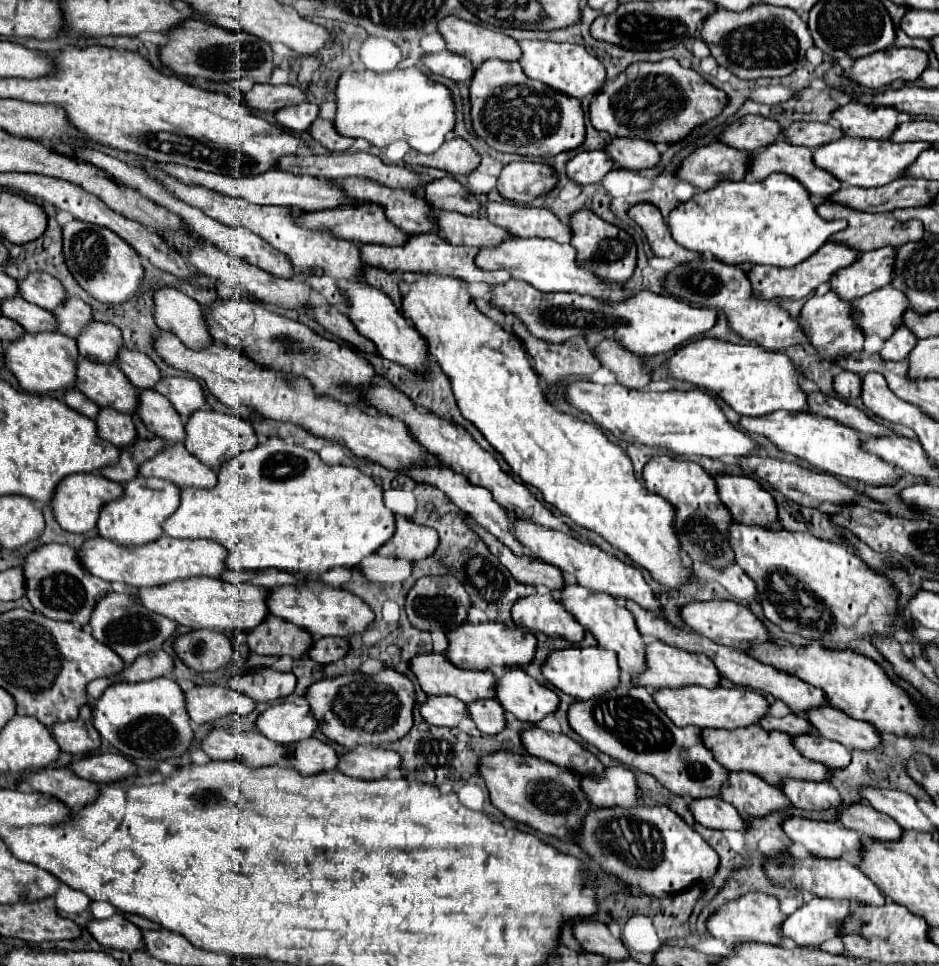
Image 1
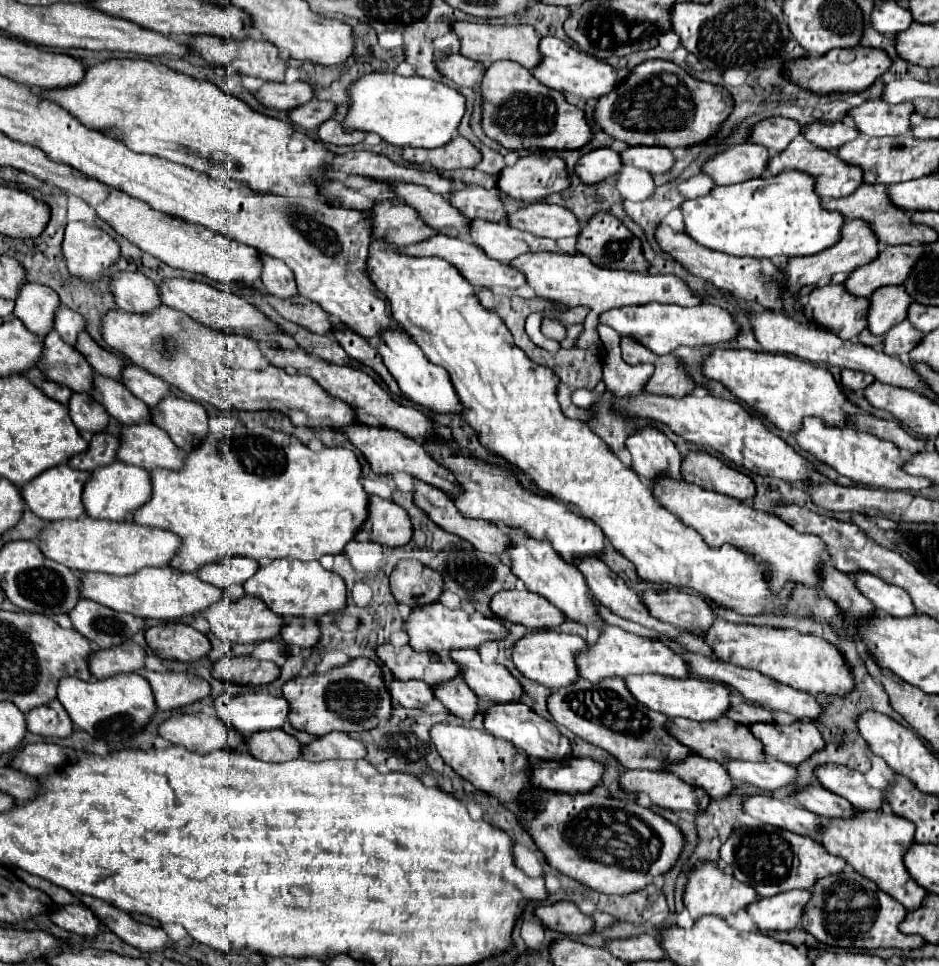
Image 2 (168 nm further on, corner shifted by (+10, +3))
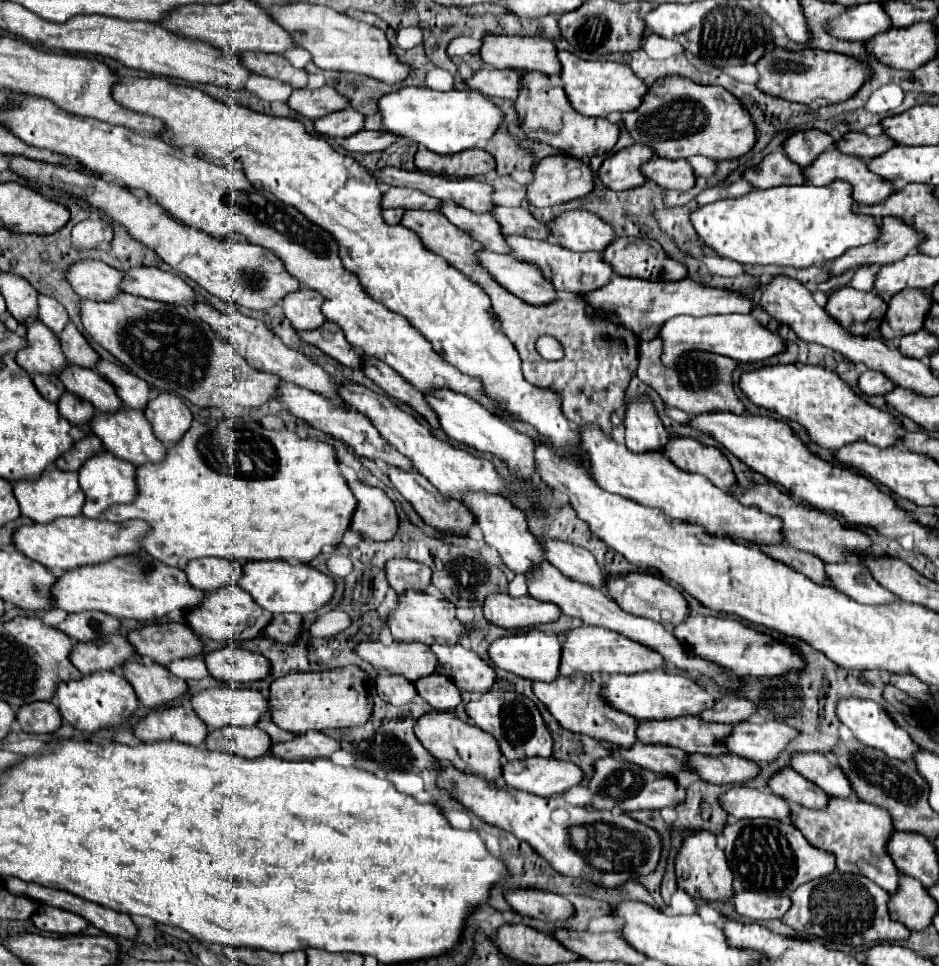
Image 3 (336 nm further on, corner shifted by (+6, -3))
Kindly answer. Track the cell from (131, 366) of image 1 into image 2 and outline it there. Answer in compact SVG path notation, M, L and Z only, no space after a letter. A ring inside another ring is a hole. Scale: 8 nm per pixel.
M82 331L76 339L76 345L74 345L76 351L84 353L84 357L88 359L90 367L98 373L98 375L104 375L104 377L112 377L112 379L118 379L122 377L122 367L124 367L124 359L116 353L110 353L106 349L102 349L100 345L94 343L92 337L88 337L86 331Z

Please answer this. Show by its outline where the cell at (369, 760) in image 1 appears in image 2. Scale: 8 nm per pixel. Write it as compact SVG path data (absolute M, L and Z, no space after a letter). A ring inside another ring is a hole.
M326 733L308 745L302 745L302 759L324 761L324 759L362 759L366 749L360 741L346 733Z

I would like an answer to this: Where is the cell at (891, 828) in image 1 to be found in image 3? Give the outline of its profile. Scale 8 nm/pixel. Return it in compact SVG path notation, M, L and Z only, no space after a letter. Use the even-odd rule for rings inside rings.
M790 767L770 779L770 789L786 799L790 805L800 805L808 809L828 807L828 795Z

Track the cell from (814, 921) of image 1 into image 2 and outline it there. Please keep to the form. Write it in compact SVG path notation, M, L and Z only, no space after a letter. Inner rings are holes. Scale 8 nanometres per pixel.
M786 891L750 903L746 913L760 929L790 931L798 927L800 913L806 903L808 903L808 891Z

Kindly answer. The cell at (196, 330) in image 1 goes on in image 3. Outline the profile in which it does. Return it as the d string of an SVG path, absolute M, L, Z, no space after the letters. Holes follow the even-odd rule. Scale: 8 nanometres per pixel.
M80 261L68 271L68 281L72 289L80 297L90 301L112 301L114 297L122 295L122 279L122 271L100 261Z

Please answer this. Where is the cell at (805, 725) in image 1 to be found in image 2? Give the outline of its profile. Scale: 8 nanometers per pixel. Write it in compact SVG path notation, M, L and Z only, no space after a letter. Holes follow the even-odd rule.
M754 703L732 705L732 707L728 707L728 711L726 711L724 715L730 717L730 719L740 721L740 723L744 723L744 725L752 725L752 723L756 723L756 721L764 721L764 723L772 721L772 713L770 713L766 707L754 705Z

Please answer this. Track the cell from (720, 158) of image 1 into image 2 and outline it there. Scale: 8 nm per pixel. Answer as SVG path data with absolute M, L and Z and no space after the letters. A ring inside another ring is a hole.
M730 145L724 153L716 155L704 165L704 173L710 175L718 185L742 183L748 179L762 177L768 169L768 161L770 151L762 145Z

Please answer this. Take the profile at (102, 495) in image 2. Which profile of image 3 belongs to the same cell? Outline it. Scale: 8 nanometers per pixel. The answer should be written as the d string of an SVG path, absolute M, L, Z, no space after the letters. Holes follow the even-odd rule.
M108 451L102 455L96 455L94 459L88 459L84 467L78 471L80 475L80 487L86 495L86 505L82 513L86 517L102 517L104 511L108 511L112 505L120 503L132 503L138 495L138 485L136 485L136 467L132 463L126 463L118 457L112 457Z

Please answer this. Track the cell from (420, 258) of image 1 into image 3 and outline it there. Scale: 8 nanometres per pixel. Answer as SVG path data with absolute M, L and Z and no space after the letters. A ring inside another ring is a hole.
M480 249L478 263L496 279L504 289L512 295L520 297L530 305L548 305L556 299L556 291L548 279L536 271L534 265L522 263L512 255L492 253L488 249Z

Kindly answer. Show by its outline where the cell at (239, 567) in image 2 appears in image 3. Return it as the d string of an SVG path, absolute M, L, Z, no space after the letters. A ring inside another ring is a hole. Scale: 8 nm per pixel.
M216 557L194 559L184 569L192 587L204 593L212 593L230 583L238 583L240 571L242 571L240 561L228 561L228 559L216 559Z

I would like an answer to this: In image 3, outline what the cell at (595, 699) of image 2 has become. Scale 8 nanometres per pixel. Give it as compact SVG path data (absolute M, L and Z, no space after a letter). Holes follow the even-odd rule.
M562 675L552 683L534 683L534 693L564 729L576 735L588 735L596 741L604 741L620 749L632 747L634 743L638 743L636 727L640 725L640 719L632 719L622 711L608 707L608 703L604 703L604 697L600 695L602 685L604 685L602 675L594 675L594 683L586 683L582 675L574 675L574 677Z

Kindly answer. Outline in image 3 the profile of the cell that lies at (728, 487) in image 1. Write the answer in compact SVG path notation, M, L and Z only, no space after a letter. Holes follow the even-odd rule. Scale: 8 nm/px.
M670 435L668 445L664 447L664 455L682 471L700 473L716 487L728 491L728 487L738 485L732 465L722 455L718 447L702 445L690 437Z

